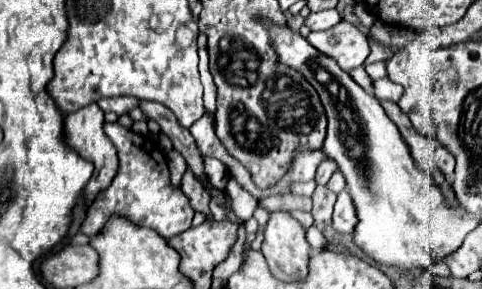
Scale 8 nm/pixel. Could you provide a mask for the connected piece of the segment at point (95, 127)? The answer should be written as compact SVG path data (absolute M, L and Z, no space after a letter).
M91 103L87 107L81 107L79 111L75 113L69 113L65 117L65 135L67 135L67 143L77 151L81 153L85 159L93 161L95 165L95 173L91 177L91 181L87 183L85 187L85 197L87 201L91 203L99 191L103 191L103 187L107 187L107 183L111 183L111 179L115 177L115 171L117 171L117 151L115 151L115 145L109 141L109 137L105 135L103 131L103 111L97 103Z

